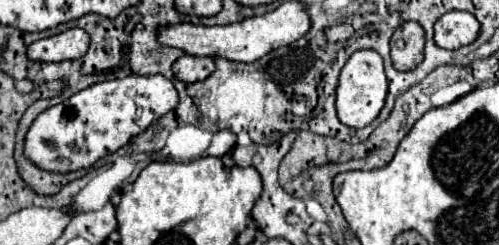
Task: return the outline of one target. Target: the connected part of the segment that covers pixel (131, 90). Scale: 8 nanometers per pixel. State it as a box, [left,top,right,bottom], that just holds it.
[25,74,177,172]

